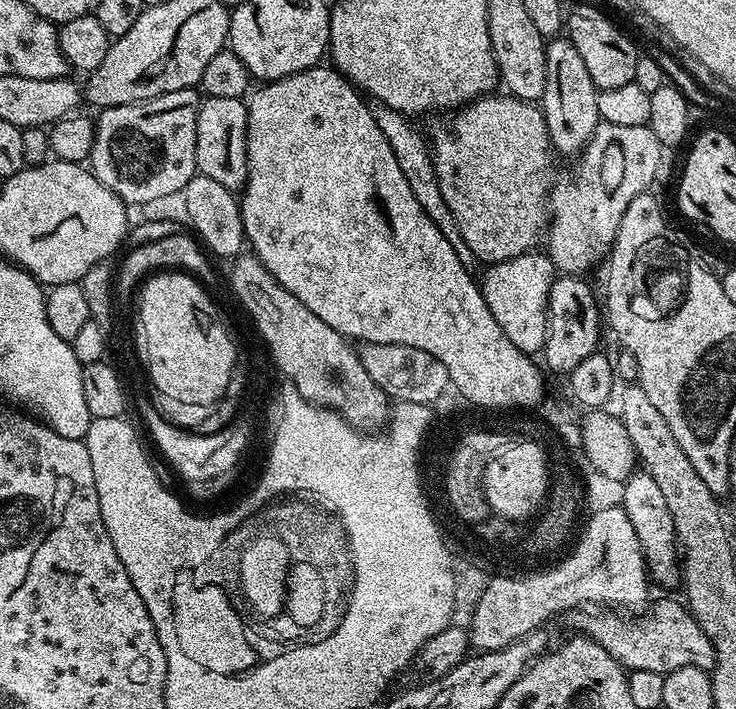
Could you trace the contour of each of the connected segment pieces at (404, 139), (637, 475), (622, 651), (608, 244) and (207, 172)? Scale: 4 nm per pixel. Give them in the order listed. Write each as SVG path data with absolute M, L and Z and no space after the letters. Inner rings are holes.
M371 99L369 101L371 116L374 118L375 125L378 130L385 135L386 140L390 143L390 148L394 152L394 158L398 161L398 166L402 169L402 174L406 177L406 182L410 185L410 190L414 193L419 206L425 210L426 216L434 222L441 231L446 242L453 247L454 252L458 255L458 260L462 262L469 271L475 271L475 267L479 267L480 261L472 250L466 245L466 240L462 237L462 232L458 227L458 222L454 219L454 214L450 213L450 208L446 205L442 196L441 187L438 186L438 178L435 166L433 166L433 158L429 141L420 136L419 132L412 126L413 121L404 116L402 113L391 110L388 106L379 100Z
M636 470L623 482L622 489L622 507L630 522L634 522L634 530L644 551L644 561L648 564L651 583L661 584L664 588L679 589L682 584L682 556L678 551L674 518L666 507L666 497L663 496L662 489L658 487L658 482L654 482L652 475L643 470Z
M660 600L654 604L643 614L633 615L636 616L633 620L628 617L631 615L616 610L585 611L588 613L584 616L583 635L598 642L598 646L602 646L602 650L626 670L654 670L667 674L682 666L698 666L705 670L715 668L714 646L710 638L702 634L702 626L698 626L687 607L676 600Z
M602 122L597 126L590 142L578 157L580 165L576 168L576 176L564 176L561 180L559 177L553 183L548 198L550 223L546 229L546 251L554 262L557 273L588 274L584 272L590 271L594 264L600 259L601 263L611 253L618 226L622 226L622 214L626 214L626 206L630 206L638 194L646 192L650 182L661 175L660 152L662 153L662 146L647 124L614 126Z
M213 96L201 99L194 154L199 175L214 178L214 182L234 193L243 189L248 181L248 105L243 99Z

